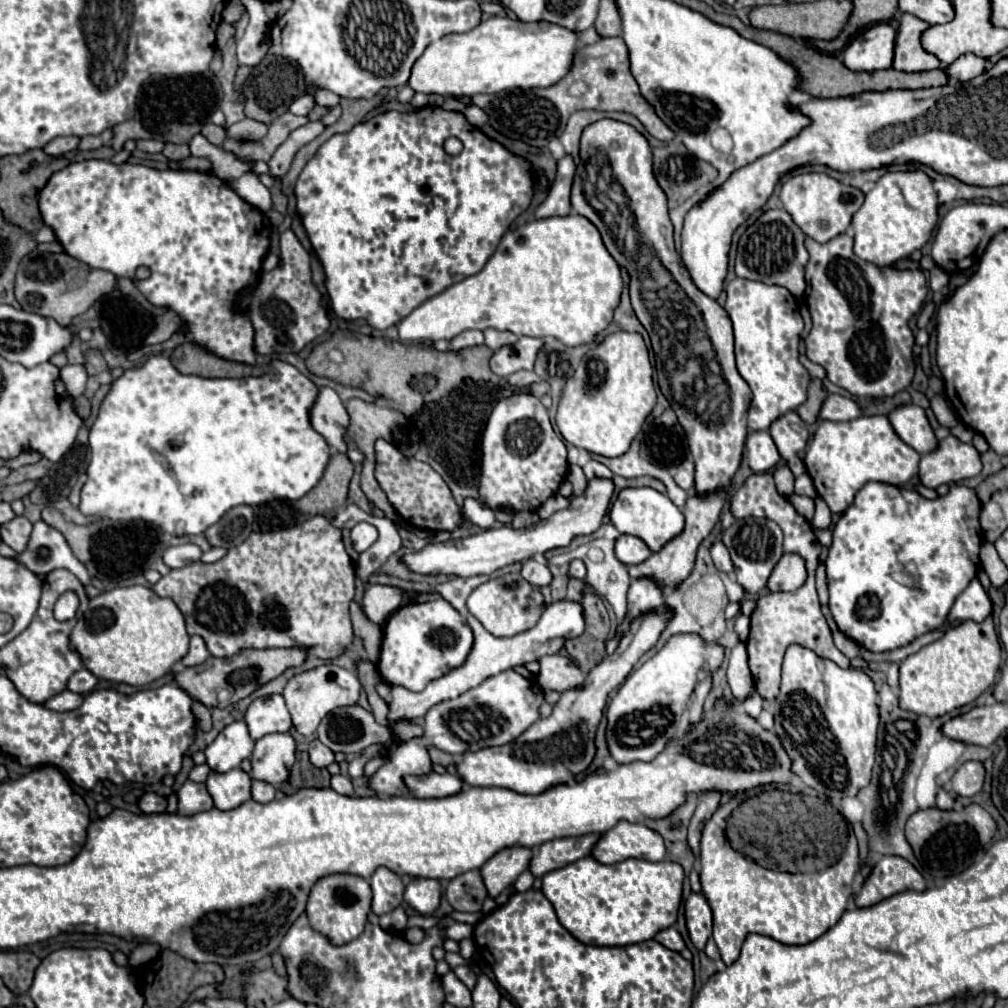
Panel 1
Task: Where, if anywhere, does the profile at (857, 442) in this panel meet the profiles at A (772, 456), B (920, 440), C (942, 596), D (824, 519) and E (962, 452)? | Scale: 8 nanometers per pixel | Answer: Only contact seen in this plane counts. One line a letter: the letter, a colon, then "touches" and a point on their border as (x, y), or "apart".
A: apart
B: touches (900, 437)
C: touches (864, 485)
D: touches (826, 504)
E: touches (918, 463)

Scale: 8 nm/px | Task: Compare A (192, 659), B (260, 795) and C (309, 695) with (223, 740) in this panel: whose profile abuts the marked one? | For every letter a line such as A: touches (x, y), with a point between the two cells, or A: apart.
A: apart
B: apart
C: apart

